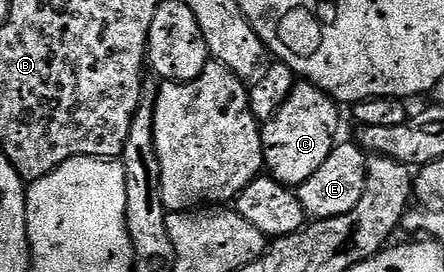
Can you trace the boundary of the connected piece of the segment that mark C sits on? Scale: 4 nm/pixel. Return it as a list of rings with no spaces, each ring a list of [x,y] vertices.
[[[309,82],[299,83],[277,115],[262,124],[262,158],[265,171],[291,190],[297,190],[300,185],[308,182],[316,174],[316,170],[320,170],[320,166],[328,162],[328,154],[332,154],[332,150],[340,143],[338,131],[342,128],[341,111],[343,109],[330,93],[323,92]]]

